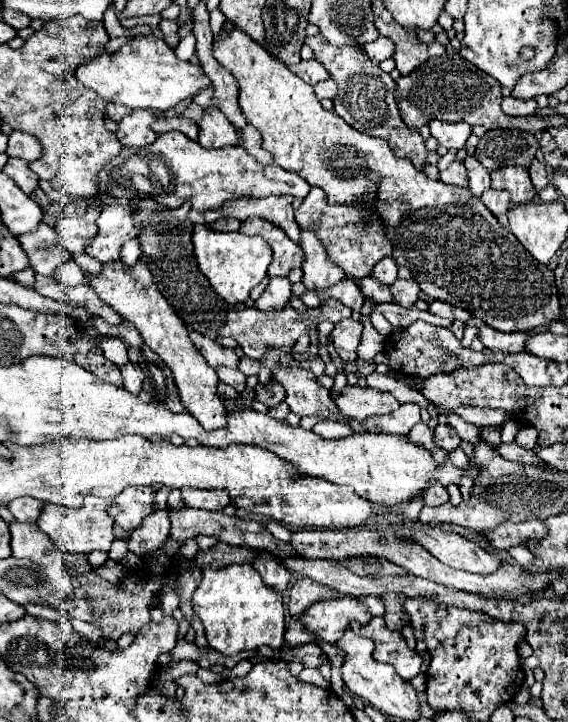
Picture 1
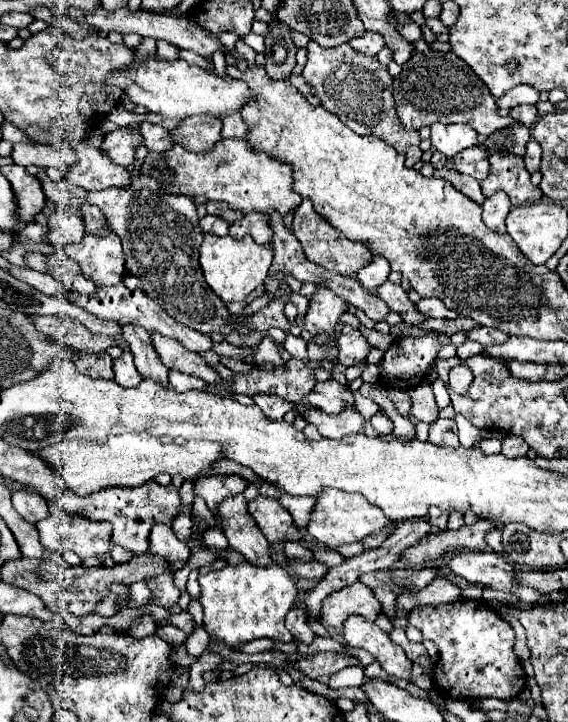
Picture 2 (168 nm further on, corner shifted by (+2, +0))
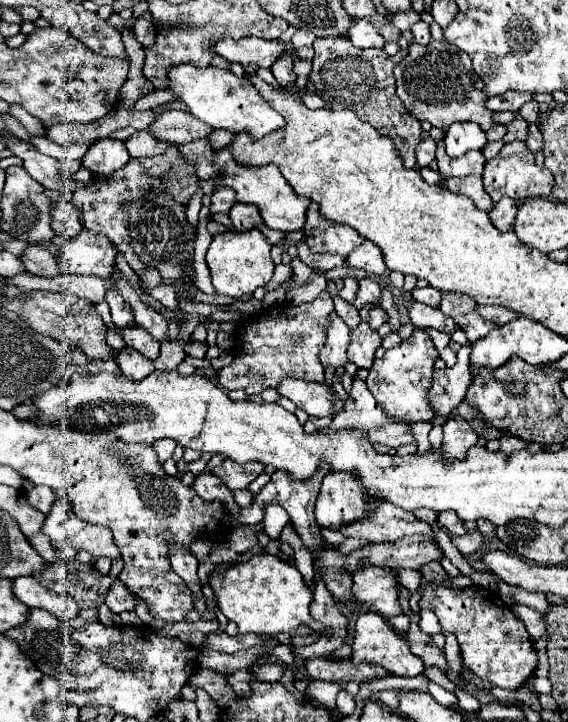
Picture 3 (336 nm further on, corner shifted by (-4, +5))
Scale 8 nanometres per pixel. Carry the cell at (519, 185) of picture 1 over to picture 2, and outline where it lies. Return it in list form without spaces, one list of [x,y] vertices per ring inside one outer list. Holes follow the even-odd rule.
[[[489,155],[491,171],[481,181],[481,191],[485,197],[493,195],[495,191],[505,191],[509,201],[517,207],[521,203],[533,203],[543,197],[541,189],[535,187],[529,179],[529,171],[523,165],[523,157],[517,155]]]

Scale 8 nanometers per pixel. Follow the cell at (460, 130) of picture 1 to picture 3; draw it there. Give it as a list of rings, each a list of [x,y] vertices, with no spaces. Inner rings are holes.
[[[455,122],[445,132],[445,148],[451,158],[459,158],[467,150],[481,150],[485,144],[487,144],[487,136],[479,128],[479,124]]]

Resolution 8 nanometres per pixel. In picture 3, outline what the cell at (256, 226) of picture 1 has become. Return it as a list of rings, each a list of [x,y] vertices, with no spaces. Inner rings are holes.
[[[237,202],[231,212],[229,212],[229,218],[231,218],[231,224],[237,232],[243,232],[243,230],[251,230],[251,228],[257,228],[263,224],[263,218],[259,216],[259,210],[251,204],[241,204]]]

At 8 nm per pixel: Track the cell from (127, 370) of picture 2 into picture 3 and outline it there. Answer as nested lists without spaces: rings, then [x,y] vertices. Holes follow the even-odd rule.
[[[125,348],[125,350],[117,352],[117,364],[119,364],[123,376],[127,376],[131,380],[143,380],[145,376],[149,376],[155,370],[153,362],[149,358],[145,358],[141,352],[135,352],[133,348]]]

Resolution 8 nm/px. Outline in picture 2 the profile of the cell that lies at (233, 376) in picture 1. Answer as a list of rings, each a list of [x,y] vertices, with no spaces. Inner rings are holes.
[[[151,333],[151,343],[167,369],[201,377],[207,383],[217,383],[221,379],[213,369],[207,367],[207,361],[203,361],[199,353],[189,353],[179,341],[173,341],[161,333]]]

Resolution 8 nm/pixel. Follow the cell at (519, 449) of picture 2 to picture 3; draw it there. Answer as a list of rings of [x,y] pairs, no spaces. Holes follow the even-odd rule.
[[[503,434],[503,436],[501,436],[501,450],[503,450],[505,454],[511,454],[511,452],[521,450],[521,448],[525,448],[525,446],[527,446],[527,442],[525,442],[525,440],[521,442],[521,438],[517,438],[517,436],[511,436],[511,434]]]

